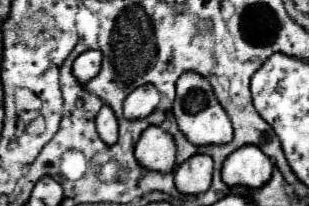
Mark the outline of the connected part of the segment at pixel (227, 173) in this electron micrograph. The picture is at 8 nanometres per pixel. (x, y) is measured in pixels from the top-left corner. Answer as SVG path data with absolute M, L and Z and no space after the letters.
M255 145L235 149L223 163L223 181L227 185L263 187L273 173L271 159Z

